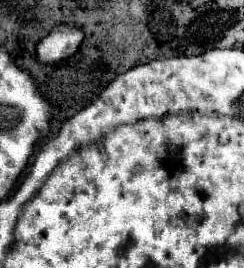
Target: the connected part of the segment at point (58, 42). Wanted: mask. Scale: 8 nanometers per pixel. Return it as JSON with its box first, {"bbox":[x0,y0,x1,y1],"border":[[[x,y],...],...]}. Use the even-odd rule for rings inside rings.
{"bbox":[36,26,84,62],"border":[[[54,26],[38,44],[36,54],[40,62],[60,62],[70,58],[80,42],[84,40],[84,32],[76,26]]]}

